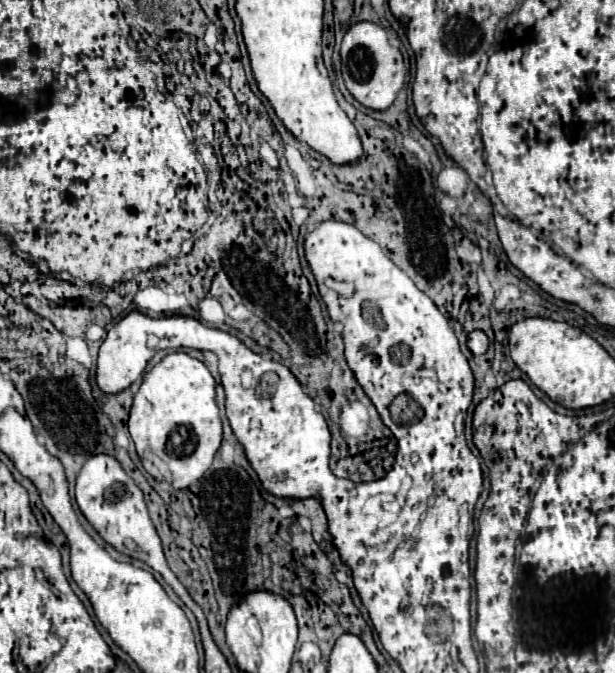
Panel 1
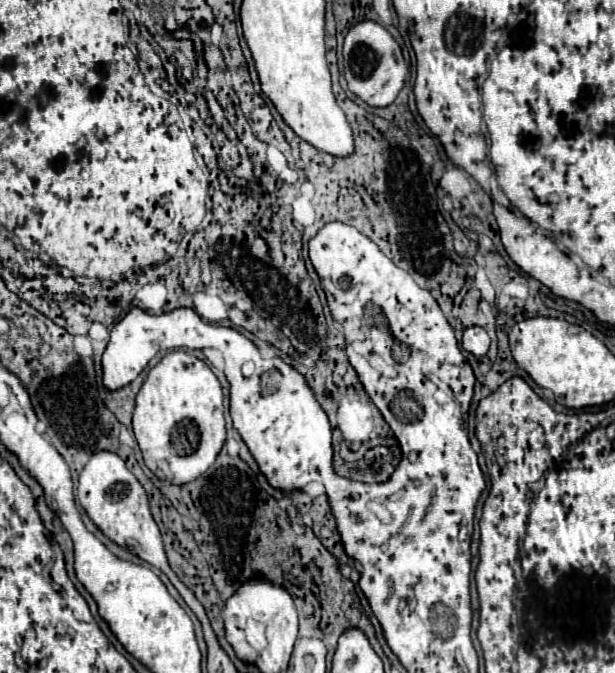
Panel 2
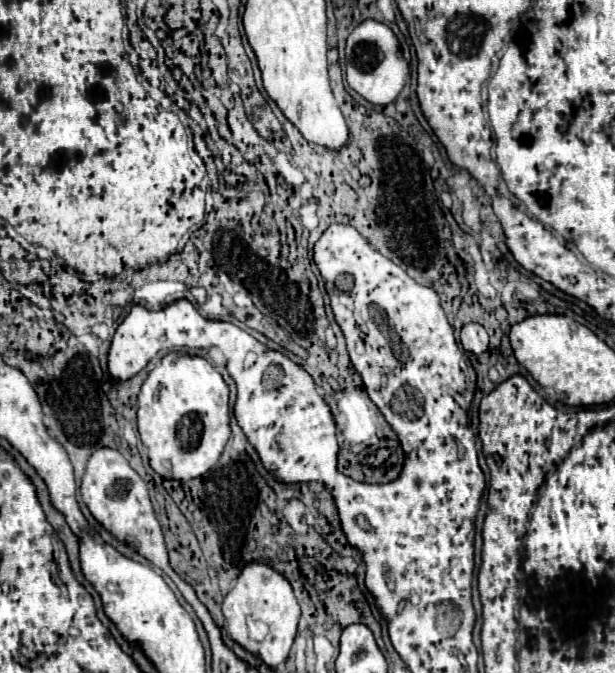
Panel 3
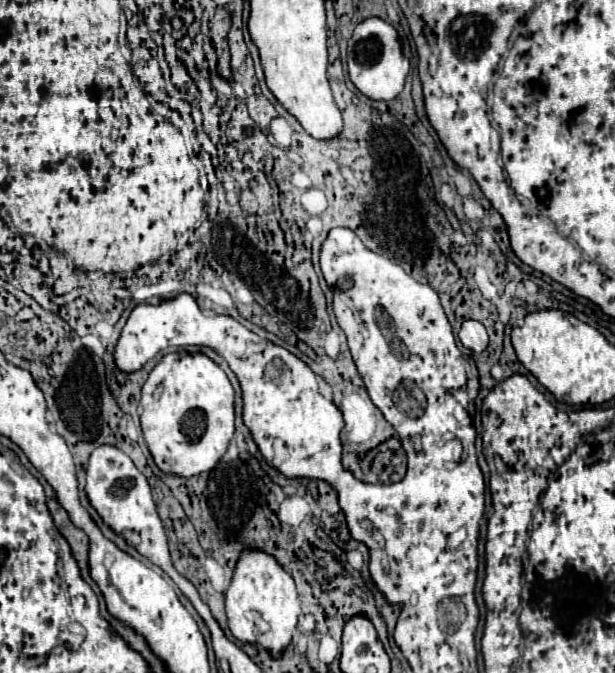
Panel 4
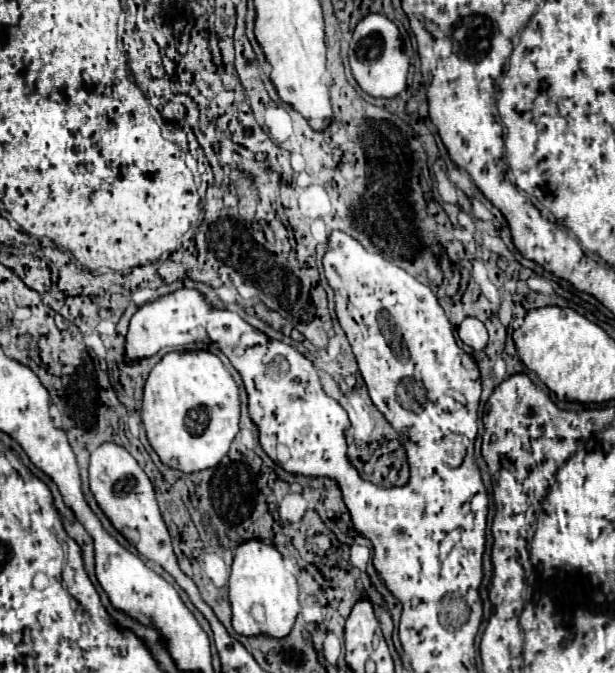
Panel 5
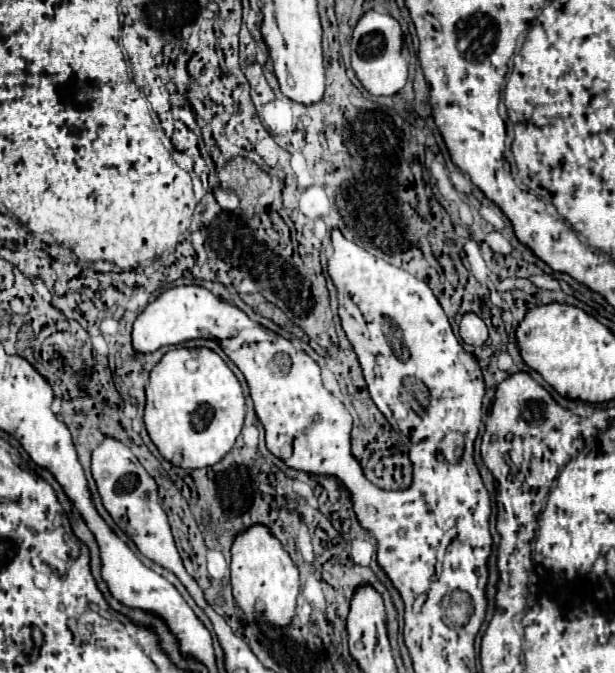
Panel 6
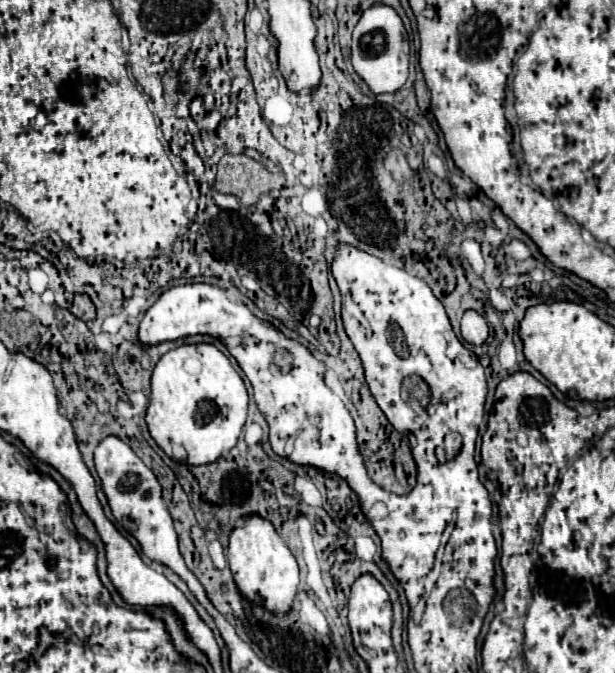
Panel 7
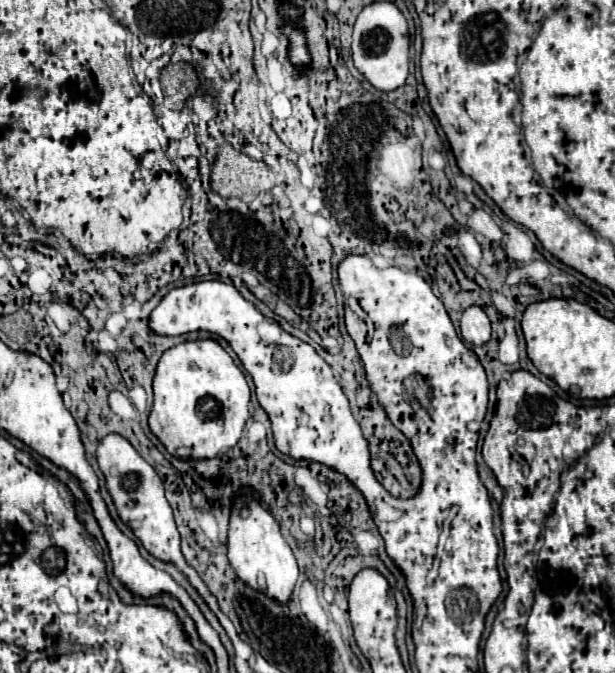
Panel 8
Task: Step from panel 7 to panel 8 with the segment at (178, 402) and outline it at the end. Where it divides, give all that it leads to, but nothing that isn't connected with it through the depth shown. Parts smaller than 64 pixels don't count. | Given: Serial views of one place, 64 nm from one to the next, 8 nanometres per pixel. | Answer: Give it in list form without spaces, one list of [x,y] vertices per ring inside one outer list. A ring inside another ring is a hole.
[[[196,340],[180,342],[166,350],[158,362],[154,378],[154,406],[148,418],[150,430],[162,440],[166,450],[178,458],[214,458],[232,446],[242,436],[244,424],[248,420],[250,388],[242,370],[234,364],[230,354],[216,340]]]

